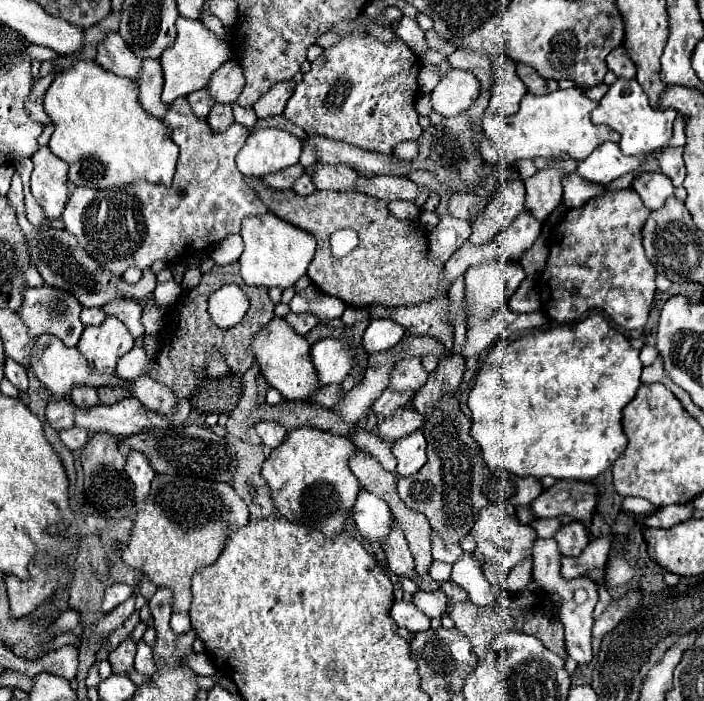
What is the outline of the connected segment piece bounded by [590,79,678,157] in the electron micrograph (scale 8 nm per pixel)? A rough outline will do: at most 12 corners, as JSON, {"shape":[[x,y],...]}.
{"shape":[[616,79],[590,117],[646,157],[672,137],[678,113],[656,111],[634,79]]}

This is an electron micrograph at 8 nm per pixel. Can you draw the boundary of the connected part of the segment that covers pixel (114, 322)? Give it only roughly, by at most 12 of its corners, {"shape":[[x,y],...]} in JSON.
{"shape":[[120,319],[88,325],[76,347],[108,375],[134,347]]}

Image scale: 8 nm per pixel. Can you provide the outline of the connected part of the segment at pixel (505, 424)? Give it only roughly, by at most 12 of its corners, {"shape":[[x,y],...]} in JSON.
{"shape":[[602,313],[498,339],[468,395],[484,463],[592,481],[642,361]]}

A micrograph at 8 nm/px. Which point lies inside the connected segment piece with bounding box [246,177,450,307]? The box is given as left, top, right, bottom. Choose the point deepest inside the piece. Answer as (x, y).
(391, 266)

